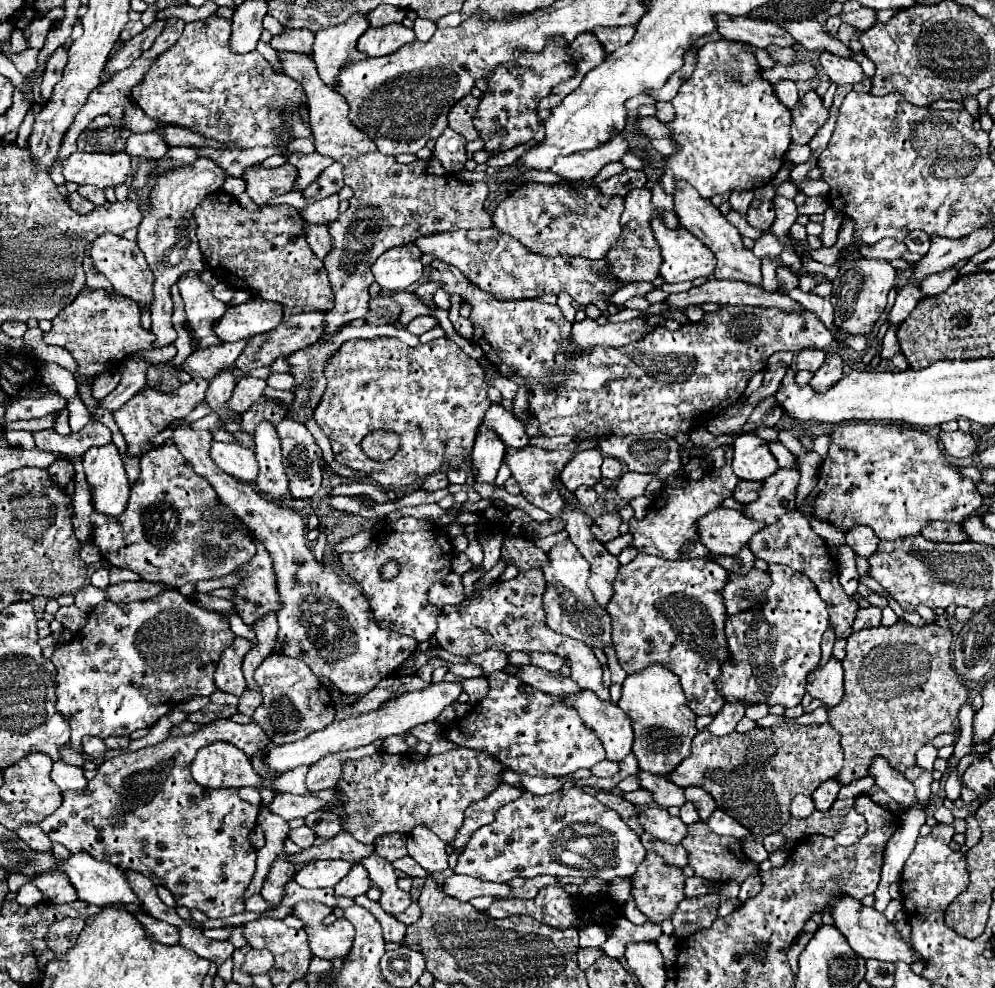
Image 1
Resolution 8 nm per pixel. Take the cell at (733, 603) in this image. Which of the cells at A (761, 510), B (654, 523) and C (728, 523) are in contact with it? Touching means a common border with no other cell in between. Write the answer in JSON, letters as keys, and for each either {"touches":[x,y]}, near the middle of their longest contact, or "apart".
{"A":"apart","B":"apart","C":"apart"}

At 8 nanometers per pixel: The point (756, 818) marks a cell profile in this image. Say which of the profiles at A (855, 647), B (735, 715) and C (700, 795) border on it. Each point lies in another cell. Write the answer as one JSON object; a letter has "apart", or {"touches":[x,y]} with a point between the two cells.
{"A":{"touches":[839,745]},"B":{"touches":[718,735]},"C":{"touches":[706,790]}}

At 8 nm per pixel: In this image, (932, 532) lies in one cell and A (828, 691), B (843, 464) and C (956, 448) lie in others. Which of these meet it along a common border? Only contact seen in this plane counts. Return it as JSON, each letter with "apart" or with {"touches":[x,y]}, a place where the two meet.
{"A":"apart","B":{"touches":[938,520]},"C":"apart"}

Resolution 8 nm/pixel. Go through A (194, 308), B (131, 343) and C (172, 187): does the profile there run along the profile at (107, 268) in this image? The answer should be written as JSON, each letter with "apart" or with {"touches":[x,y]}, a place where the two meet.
{"A":"apart","B":{"touches":[128,299]},"C":{"touches":[151,271]}}

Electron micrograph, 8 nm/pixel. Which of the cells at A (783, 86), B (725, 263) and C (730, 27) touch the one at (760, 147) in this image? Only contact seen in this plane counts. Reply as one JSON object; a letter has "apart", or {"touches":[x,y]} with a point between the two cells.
{"A":{"touches":[779,98]},"B":{"touches":[692,188]},"C":{"touches":[739,41]}}

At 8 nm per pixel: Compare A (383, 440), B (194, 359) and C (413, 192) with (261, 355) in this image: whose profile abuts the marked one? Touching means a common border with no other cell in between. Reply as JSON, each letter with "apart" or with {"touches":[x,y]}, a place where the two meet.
{"A":"apart","B":{"touches":[240,353]},"C":{"touches":[323,322]}}

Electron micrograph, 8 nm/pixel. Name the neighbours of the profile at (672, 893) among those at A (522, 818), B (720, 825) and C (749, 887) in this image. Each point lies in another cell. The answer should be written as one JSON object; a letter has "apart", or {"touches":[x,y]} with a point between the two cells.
{"A":{"touches":[639,864]},"B":"apart","C":"apart"}

